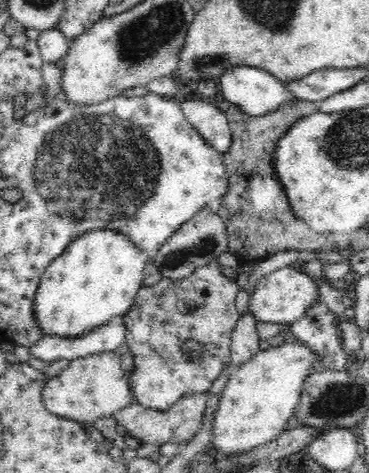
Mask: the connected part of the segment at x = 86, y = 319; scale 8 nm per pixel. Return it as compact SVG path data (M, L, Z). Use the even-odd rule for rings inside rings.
M116 230L81 233L48 264L36 290L34 314L44 335L80 337L108 323L114 315L125 316L143 286L144 270L152 256Z

